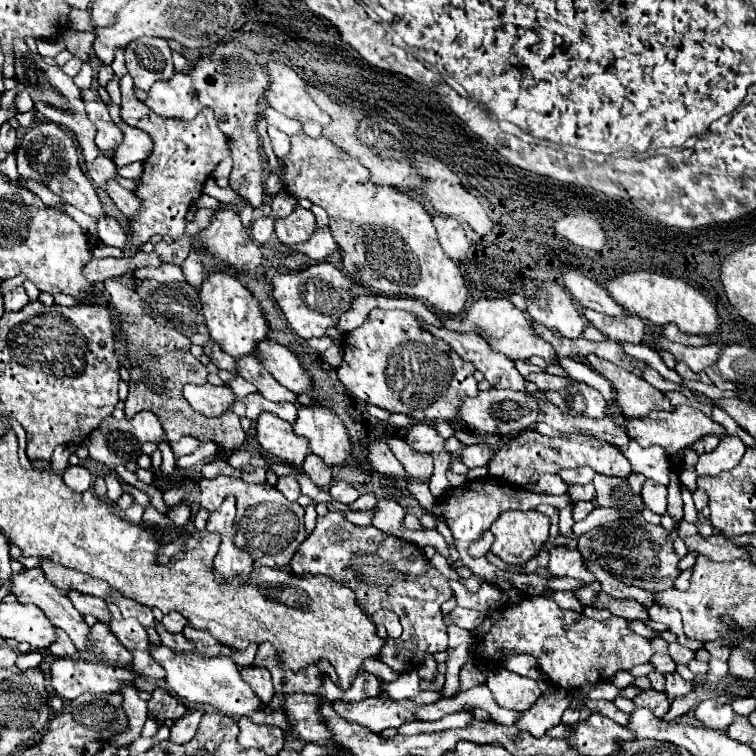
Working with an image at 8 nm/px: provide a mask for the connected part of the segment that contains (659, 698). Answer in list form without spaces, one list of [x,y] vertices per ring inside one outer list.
[[[646,690],[646,692],[638,694],[634,698],[634,704],[638,708],[652,710],[652,714],[658,716],[658,718],[662,718],[668,712],[668,708],[670,708],[670,702],[668,702],[666,694],[664,692],[658,692],[658,690]]]

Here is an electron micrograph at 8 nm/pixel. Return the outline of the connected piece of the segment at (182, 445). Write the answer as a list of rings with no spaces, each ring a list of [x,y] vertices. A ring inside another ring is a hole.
[[[165,433],[163,441],[170,445],[176,458],[192,453],[200,445],[200,441],[192,436],[184,436],[178,442],[170,442]]]

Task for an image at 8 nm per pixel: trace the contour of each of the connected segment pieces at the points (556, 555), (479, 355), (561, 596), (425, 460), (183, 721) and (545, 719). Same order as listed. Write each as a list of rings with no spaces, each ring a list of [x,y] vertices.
[[[552,548],[550,550],[550,562],[548,568],[554,576],[568,576],[568,578],[578,578],[586,584],[596,582],[594,574],[590,570],[586,570],[586,566],[582,564],[582,554],[578,550],[570,550],[570,548]]]
[[[418,318],[418,322],[426,330],[430,330],[430,334],[436,334],[444,342],[448,342],[450,348],[454,352],[458,352],[460,358],[464,358],[466,362],[472,362],[476,366],[476,370],[480,370],[494,388],[512,388],[512,390],[526,392],[524,378],[514,368],[514,362],[510,358],[506,358],[504,354],[496,352],[492,346],[488,346],[488,342],[482,336],[460,334],[460,332],[452,332],[448,328],[434,328],[420,318]]]
[[[548,590],[546,594],[548,594],[560,608],[582,612],[582,604],[578,602],[578,598],[576,598],[572,592],[552,592],[552,590]]]
[[[388,438],[386,440],[388,448],[392,450],[392,454],[398,458],[398,462],[404,466],[406,474],[412,478],[424,478],[428,480],[432,474],[432,456],[424,456],[420,452],[414,452],[406,440],[402,438]]]
[[[196,710],[196,712],[192,712],[192,714],[186,714],[184,718],[178,718],[178,720],[170,726],[170,740],[172,740],[174,744],[184,744],[184,742],[188,742],[188,740],[196,734],[200,716],[202,716],[202,712]]]
[[[548,690],[540,696],[540,702],[532,710],[522,712],[522,718],[516,722],[522,730],[528,730],[532,736],[544,736],[546,730],[560,724],[562,712],[568,708],[566,690]]]

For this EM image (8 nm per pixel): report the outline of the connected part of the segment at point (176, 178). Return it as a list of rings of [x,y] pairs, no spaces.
[[[130,86],[130,92],[122,92],[120,118],[126,124],[144,130],[154,142],[152,154],[142,162],[144,170],[140,174],[140,186],[134,192],[140,198],[142,206],[140,206],[140,212],[134,218],[128,220],[130,222],[130,244],[132,244],[132,250],[138,252],[150,240],[150,236],[154,236],[154,234],[160,234],[160,236],[168,234],[174,240],[182,238],[184,228],[186,228],[186,212],[188,212],[188,208],[200,198],[202,184],[212,174],[212,170],[218,166],[218,162],[222,162],[228,156],[228,138],[224,138],[224,134],[218,130],[216,120],[214,120],[214,112],[210,108],[204,108],[194,120],[188,120],[188,122],[186,120],[174,120],[174,118],[156,118],[156,114],[152,114],[148,110],[148,106],[144,106],[144,102],[136,100],[132,88],[134,86]]]

